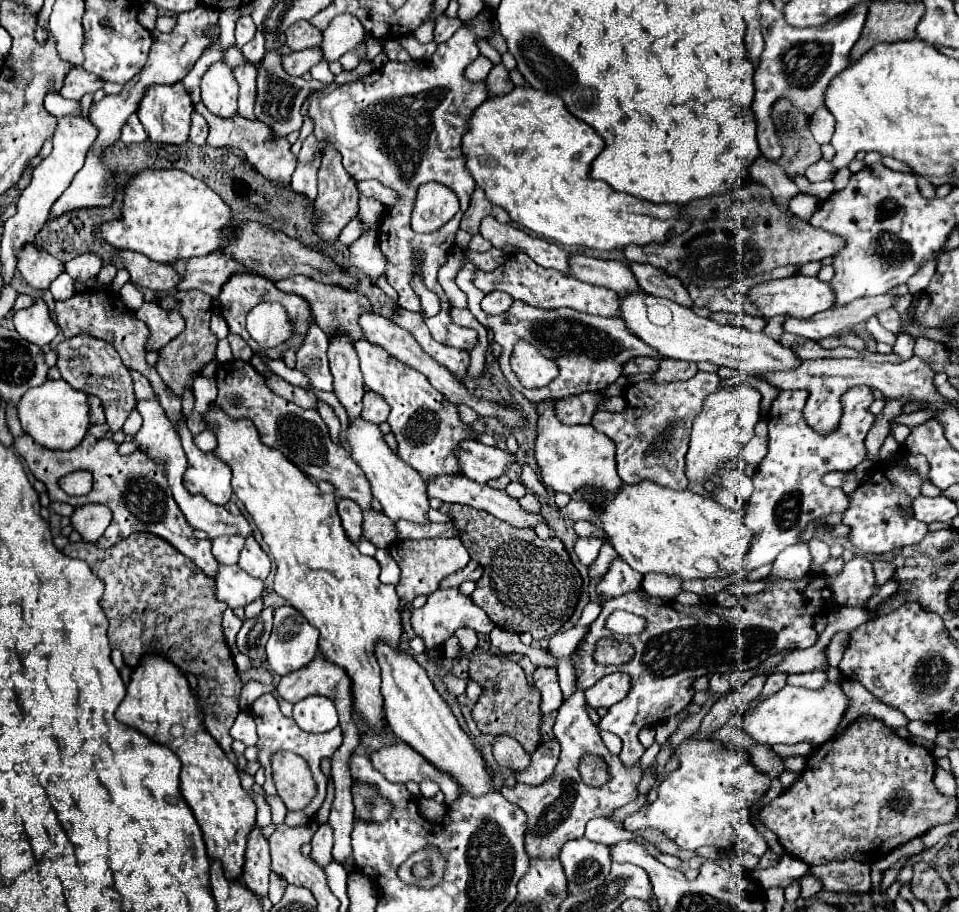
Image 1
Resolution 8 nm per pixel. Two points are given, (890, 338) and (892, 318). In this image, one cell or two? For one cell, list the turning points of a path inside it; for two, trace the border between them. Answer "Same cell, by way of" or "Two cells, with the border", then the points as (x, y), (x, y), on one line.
Two cells, with the border (876, 316), (878, 318), (878, 321), (882, 324), (882, 327), (885, 327), (889, 332), (895, 333), (897, 335)

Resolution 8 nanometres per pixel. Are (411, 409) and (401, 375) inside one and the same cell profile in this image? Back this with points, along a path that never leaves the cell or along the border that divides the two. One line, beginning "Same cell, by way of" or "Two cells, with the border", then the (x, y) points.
Same cell, by way of (413, 408)

